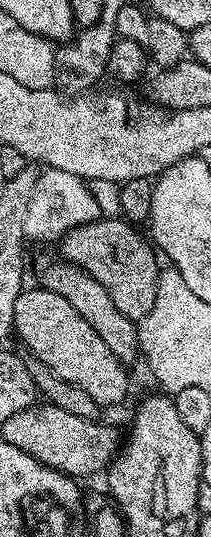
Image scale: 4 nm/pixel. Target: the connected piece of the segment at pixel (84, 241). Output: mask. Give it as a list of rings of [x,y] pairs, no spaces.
[[[101,216],[92,223],[84,223],[68,231],[60,242],[60,257],[92,275],[92,279],[99,281],[108,295],[112,295],[112,303],[116,303],[130,321],[140,323],[148,311],[152,311],[152,303],[156,303],[160,264],[155,246],[134,229],[137,228],[121,216]]]

